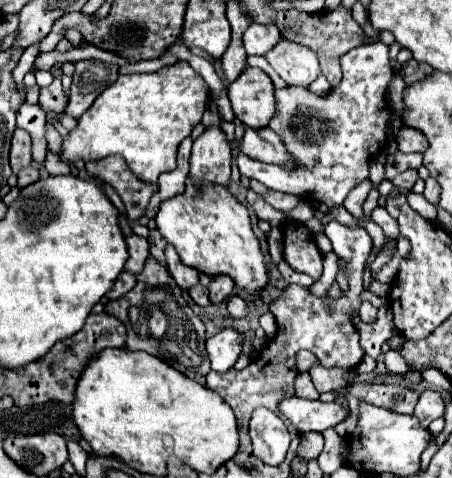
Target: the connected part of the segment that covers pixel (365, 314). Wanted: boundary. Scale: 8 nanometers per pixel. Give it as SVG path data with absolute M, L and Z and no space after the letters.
M363 301L359 310L360 318L365 323L372 323L376 320L378 309L370 302Z

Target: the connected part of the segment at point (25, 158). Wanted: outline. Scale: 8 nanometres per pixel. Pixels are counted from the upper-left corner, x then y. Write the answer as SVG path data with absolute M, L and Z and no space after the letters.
M17 128L11 140L11 168L19 174L23 168L31 166L31 136L29 132Z

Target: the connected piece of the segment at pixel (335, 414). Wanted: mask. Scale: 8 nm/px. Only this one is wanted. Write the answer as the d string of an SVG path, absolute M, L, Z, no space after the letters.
M291 396L279 402L279 412L299 430L299 432L323 432L335 426L347 416L347 410L337 402L323 404L319 400L305 400Z

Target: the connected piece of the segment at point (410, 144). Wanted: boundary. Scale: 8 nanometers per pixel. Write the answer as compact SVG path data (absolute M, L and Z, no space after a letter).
M401 128L397 134L397 144L401 152L425 152L427 150L425 136L415 128Z

